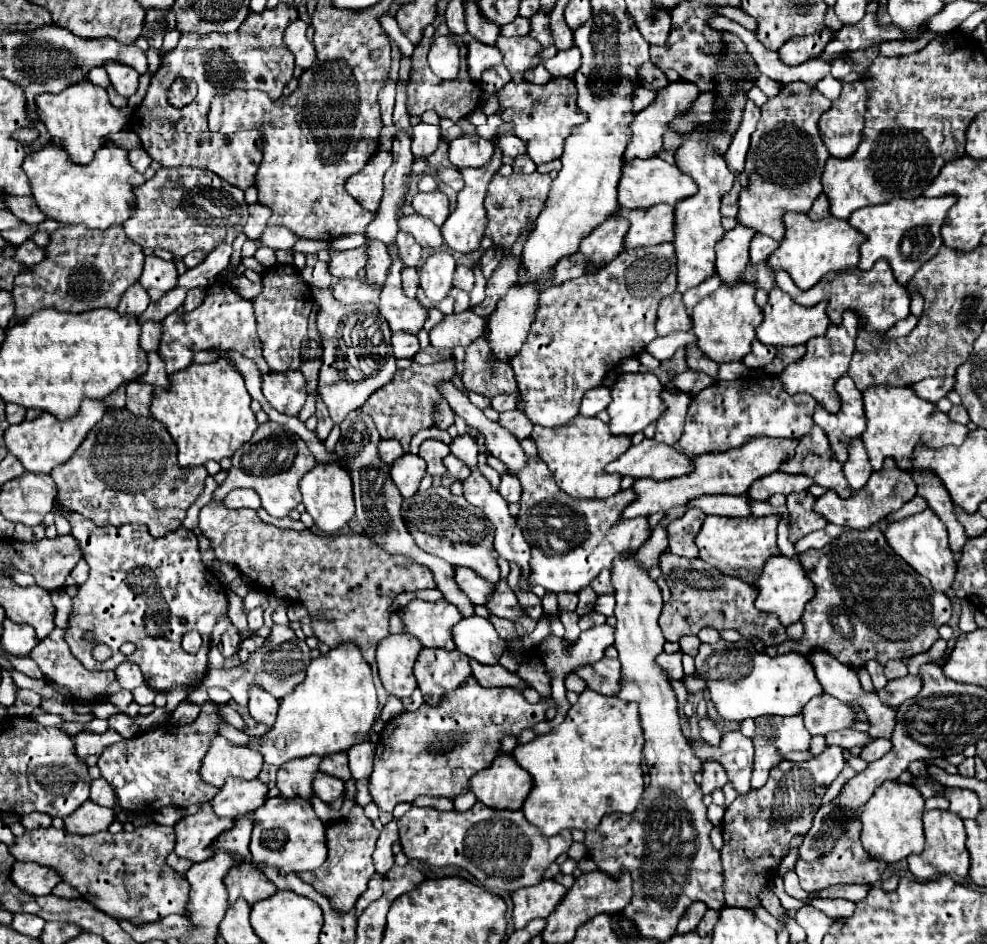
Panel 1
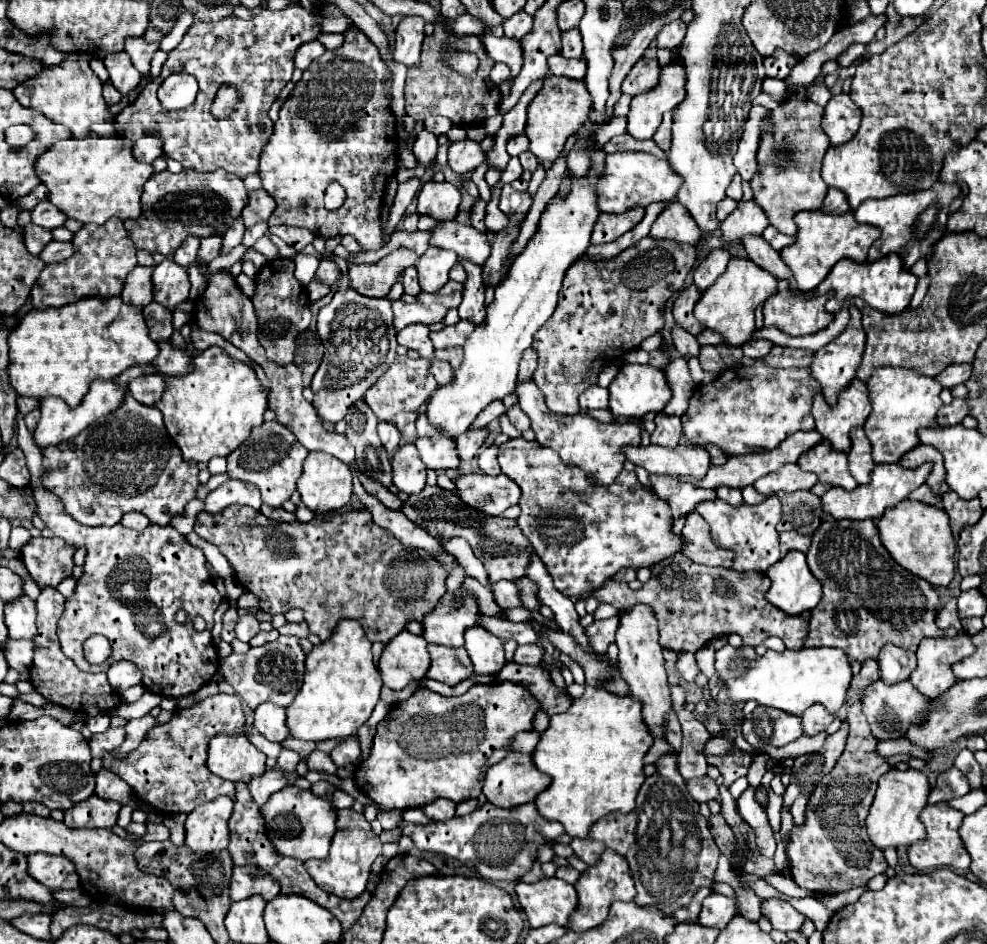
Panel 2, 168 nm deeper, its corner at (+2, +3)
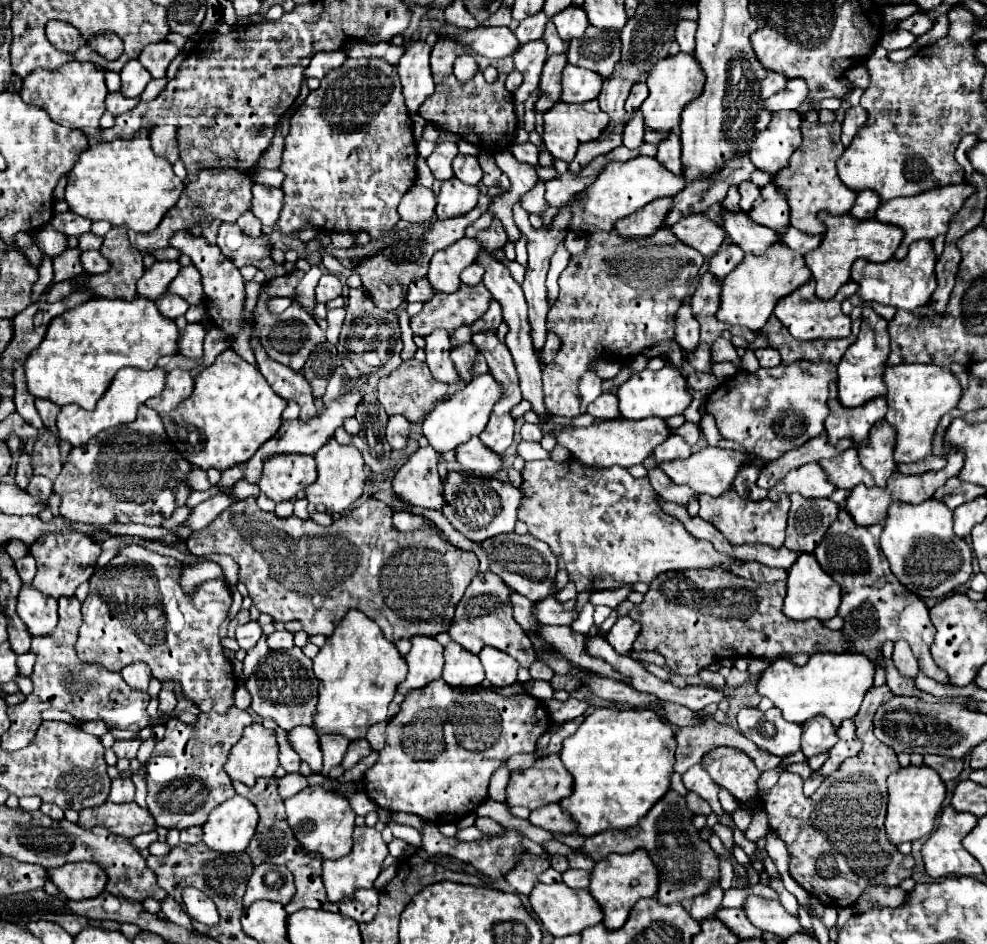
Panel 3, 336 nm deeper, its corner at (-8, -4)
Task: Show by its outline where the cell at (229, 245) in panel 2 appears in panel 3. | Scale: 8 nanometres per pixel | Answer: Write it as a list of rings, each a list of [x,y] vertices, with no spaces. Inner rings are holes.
[[[245,211],[239,219],[237,219],[237,225],[251,237],[261,237],[261,221],[249,211]]]

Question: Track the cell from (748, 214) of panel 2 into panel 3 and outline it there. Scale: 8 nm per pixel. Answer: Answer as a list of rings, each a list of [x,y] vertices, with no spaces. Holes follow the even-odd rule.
[[[773,181],[761,189],[761,195],[753,203],[749,217],[761,225],[767,225],[769,229],[775,229],[775,231],[789,225],[787,197],[777,189],[777,185]]]

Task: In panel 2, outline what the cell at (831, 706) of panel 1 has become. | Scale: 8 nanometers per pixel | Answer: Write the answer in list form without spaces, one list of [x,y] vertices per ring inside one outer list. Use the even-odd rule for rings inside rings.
[[[813,704],[809,706],[801,720],[803,720],[803,734],[809,734],[809,736],[815,736],[817,732],[825,730],[825,726],[831,722],[831,714],[821,706],[821,704]]]

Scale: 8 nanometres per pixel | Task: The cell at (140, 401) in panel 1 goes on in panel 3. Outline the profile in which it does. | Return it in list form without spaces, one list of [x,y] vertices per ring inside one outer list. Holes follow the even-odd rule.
[[[173,369],[173,371],[167,373],[167,385],[165,385],[163,393],[159,397],[153,397],[145,405],[151,407],[151,409],[155,409],[157,413],[169,413],[183,399],[187,399],[193,393],[193,387],[195,387],[195,381],[193,381],[193,377],[191,377],[189,371]]]

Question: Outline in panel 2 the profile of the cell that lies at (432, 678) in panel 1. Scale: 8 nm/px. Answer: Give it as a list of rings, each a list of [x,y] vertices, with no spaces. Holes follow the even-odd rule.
[[[429,644],[429,654],[431,654],[431,668],[427,672],[427,678],[439,680],[449,686],[457,686],[459,682],[473,676],[473,664],[469,662],[465,648],[447,648]]]

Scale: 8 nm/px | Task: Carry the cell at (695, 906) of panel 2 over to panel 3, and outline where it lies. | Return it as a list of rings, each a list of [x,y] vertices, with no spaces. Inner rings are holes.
[[[715,883],[715,887],[711,887],[707,893],[695,897],[695,901],[693,901],[691,909],[689,909],[691,917],[697,919],[697,921],[709,919],[709,915],[713,915],[719,909],[721,899],[723,899],[723,893],[725,891],[719,887],[719,883]]]

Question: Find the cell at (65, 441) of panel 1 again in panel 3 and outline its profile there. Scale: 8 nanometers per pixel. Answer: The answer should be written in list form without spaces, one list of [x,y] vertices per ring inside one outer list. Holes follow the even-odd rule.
[[[125,367],[121,369],[113,383],[111,389],[99,399],[97,407],[93,411],[85,411],[79,409],[79,405],[65,405],[61,407],[61,413],[57,417],[57,427],[59,427],[59,439],[67,439],[73,447],[79,447],[83,443],[87,443],[91,437],[95,437],[97,433],[111,429],[111,427],[119,427],[119,425],[127,425],[131,421],[135,421],[137,417],[137,409],[139,405],[143,405],[147,399],[161,395],[161,391],[165,389],[165,371],[155,367],[151,371],[143,371],[137,367]]]

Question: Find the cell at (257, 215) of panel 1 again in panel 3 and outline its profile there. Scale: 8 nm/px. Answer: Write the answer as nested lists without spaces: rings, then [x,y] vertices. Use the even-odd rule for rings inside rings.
[[[253,183],[251,191],[253,191],[251,209],[253,209],[255,217],[263,225],[275,225],[279,219],[281,207],[283,207],[283,191],[277,187],[259,185],[259,183]]]

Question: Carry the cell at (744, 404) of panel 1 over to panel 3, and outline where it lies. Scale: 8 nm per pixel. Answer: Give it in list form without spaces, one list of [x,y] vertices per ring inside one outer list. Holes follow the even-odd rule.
[[[795,361],[791,365],[779,365],[771,369],[759,369],[755,373],[739,369],[733,379],[721,383],[707,399],[705,411],[711,413],[717,421],[717,429],[723,439],[737,441],[745,447],[747,453],[759,457],[761,461],[769,463],[779,459],[783,453],[797,449],[799,445],[807,443],[809,439],[821,435],[825,431],[823,421],[829,415],[827,397],[829,397],[829,383],[837,381],[837,367],[833,363],[813,363],[813,361]]]

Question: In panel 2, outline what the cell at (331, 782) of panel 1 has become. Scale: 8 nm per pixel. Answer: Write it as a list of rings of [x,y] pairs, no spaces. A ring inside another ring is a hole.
[[[311,752],[311,756],[307,758],[307,768],[323,774],[337,774],[337,766],[333,766],[329,754],[325,752]]]

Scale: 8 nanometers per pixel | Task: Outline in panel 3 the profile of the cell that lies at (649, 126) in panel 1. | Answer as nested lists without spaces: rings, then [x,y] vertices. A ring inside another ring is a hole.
[[[677,53],[677,55],[665,57],[665,59],[659,59],[653,65],[653,69],[649,71],[649,77],[645,81],[647,87],[649,87],[649,97],[641,105],[641,113],[645,117],[645,125],[653,127],[657,131],[675,129],[679,125],[679,117],[681,117],[681,111],[683,111],[683,105],[687,105],[689,101],[699,97],[699,93],[703,91],[703,81],[705,81],[705,73],[697,65],[695,55]]]

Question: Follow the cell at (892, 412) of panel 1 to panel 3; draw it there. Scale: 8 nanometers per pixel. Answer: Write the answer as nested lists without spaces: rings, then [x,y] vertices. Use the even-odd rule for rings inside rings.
[[[895,365],[885,369],[887,383],[887,421],[897,429],[897,445],[895,445],[895,461],[897,463],[915,463],[927,455],[931,455],[933,435],[941,417],[955,409],[963,389],[957,377],[947,367],[939,365]]]

